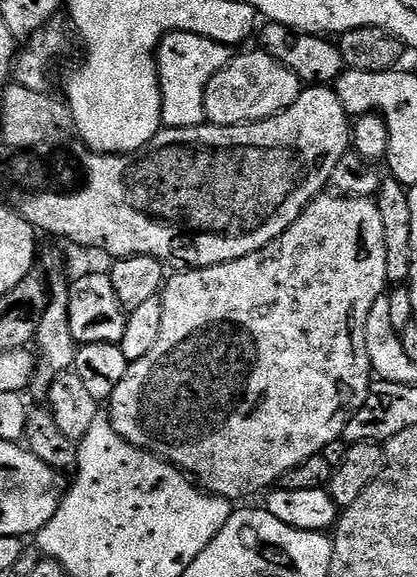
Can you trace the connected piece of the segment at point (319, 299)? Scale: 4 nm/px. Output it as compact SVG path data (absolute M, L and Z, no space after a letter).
M337 194L317 196L302 211L300 218L296 218L296 222L292 222L292 226L288 226L288 230L284 230L284 234L280 234L280 238L268 246L232 262L207 268L178 270L173 275L171 280L169 277L165 281L160 293L160 338L156 338L156 346L152 346L144 358L131 363L120 386L116 386L108 401L109 422L116 434L120 434L120 438L175 464L212 496L222 496L237 502L241 496L265 493L273 489L278 479L292 470L292 466L300 466L300 462L308 462L308 458L321 456L324 446L339 440L352 414L364 406L364 398L372 383L368 346L364 342L364 322L368 322L368 310L372 310L372 302L383 296L388 288L384 266L384 224L380 222L378 205L373 199Z

